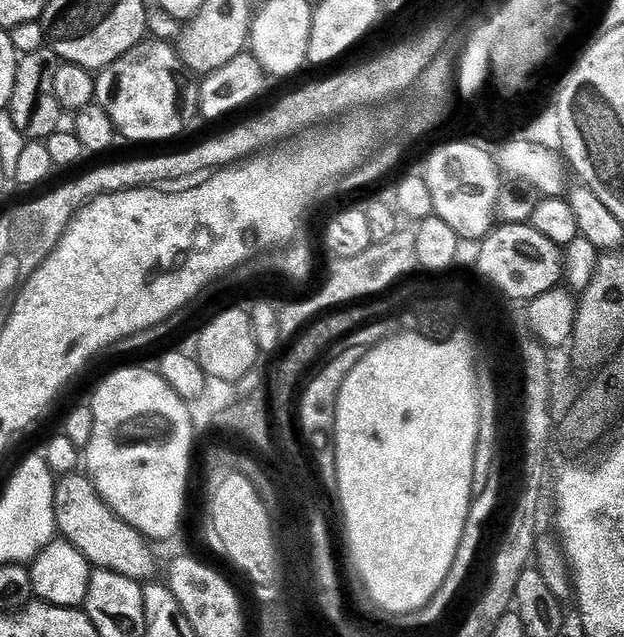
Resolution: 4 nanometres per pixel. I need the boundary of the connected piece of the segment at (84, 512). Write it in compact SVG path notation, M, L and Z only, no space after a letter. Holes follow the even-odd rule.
M64 475L56 482L56 523L59 532L95 568L109 569L118 575L144 583L156 573L158 557L155 552L146 557L145 547L149 538L127 525L120 516L105 503L96 492L96 485L87 475ZM122 555L122 557L118 557ZM134 555L134 557L130 557Z

